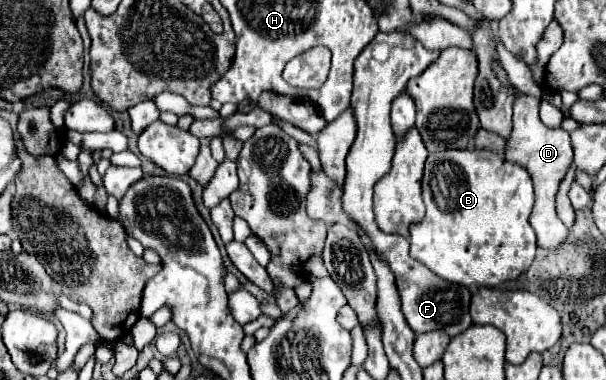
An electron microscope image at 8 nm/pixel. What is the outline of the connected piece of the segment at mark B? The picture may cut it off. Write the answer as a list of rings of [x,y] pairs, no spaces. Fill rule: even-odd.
[[[440,150],[438,154],[430,154],[426,158],[426,166],[424,166],[424,178],[422,178],[422,198],[426,204],[426,216],[422,218],[422,222],[416,222],[414,226],[410,226],[410,256],[416,258],[418,262],[422,262],[424,266],[428,266],[434,274],[438,274],[440,278],[452,282],[452,284],[462,284],[462,286],[498,286],[502,282],[508,280],[516,280],[522,272],[526,272],[534,260],[536,254],[536,234],[528,222],[532,204],[534,204],[534,194],[532,194],[532,182],[530,182],[530,174],[526,174],[526,170],[522,170],[522,166],[516,166],[514,162],[508,162],[502,154],[494,154],[490,150]]]

